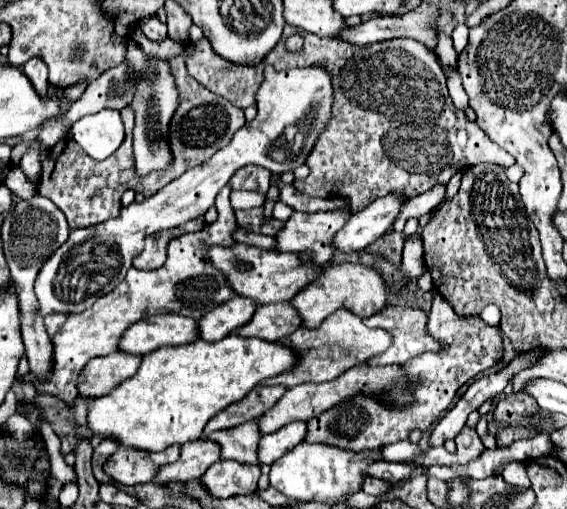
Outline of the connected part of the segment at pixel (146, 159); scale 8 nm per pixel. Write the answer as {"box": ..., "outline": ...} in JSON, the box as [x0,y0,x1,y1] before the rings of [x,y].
{"box":[126,41,176,175],"outline":[[[132,41],[128,43],[126,61],[130,61],[136,75],[142,77],[142,81],[136,83],[140,85],[140,89],[136,89],[136,105],[132,105],[132,109],[136,113],[136,125],[134,125],[136,173],[144,175],[154,169],[164,169],[172,159],[168,149],[168,125],[170,125],[172,113],[176,111],[176,85],[172,85],[174,77],[170,75],[168,61],[148,59],[144,53],[140,53],[140,47],[134,45]]]}

